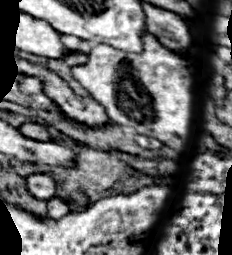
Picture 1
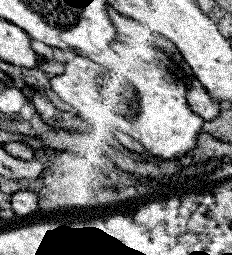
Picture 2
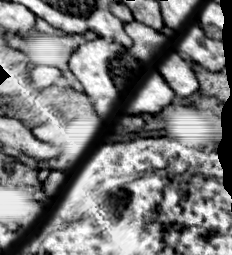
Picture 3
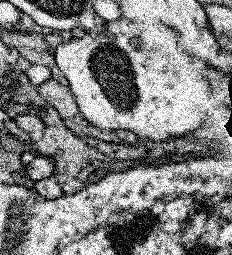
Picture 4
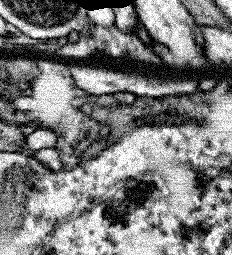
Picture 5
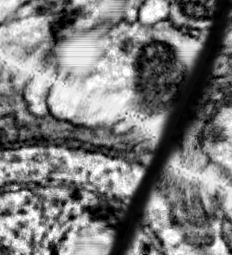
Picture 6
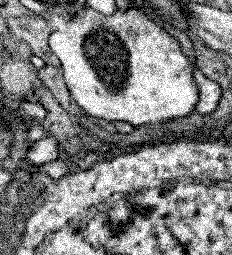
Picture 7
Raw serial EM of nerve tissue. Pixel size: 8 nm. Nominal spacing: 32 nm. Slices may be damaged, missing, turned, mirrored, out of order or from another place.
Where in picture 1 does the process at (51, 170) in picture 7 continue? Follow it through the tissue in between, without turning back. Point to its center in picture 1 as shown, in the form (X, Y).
(58, 208)

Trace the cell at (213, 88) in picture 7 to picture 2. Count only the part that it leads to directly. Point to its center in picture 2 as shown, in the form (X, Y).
(200, 103)

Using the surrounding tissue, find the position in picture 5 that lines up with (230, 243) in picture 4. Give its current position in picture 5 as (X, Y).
(227, 222)

